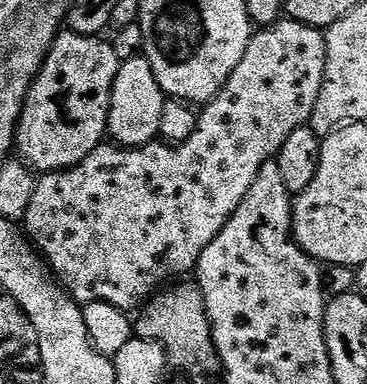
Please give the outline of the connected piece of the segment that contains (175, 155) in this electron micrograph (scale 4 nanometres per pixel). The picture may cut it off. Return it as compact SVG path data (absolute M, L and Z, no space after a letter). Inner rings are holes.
M282 18L272 26L265 26L254 31L239 66L235 66L235 70L231 74L231 78L227 78L223 90L219 90L216 98L200 109L195 134L191 134L191 138L187 138L187 142L176 146L164 142L154 142L144 144L141 148L122 148L112 142L102 142L98 148L91 150L91 154L87 154L87 158L83 158L81 164L77 164L73 168L66 168L64 172L44 173L37 180L35 194L31 198L31 206L27 206L23 231L35 245L45 263L49 265L61 287L78 304L84 306L91 302L107 302L111 306L132 313L134 310L140 309L166 282L176 281L178 278L184 277L181 276L184 272L192 273L196 269L203 250L207 250L207 246L211 246L211 242L221 233L223 226L227 226L227 222L235 214L235 210L239 210L239 202L243 202L247 190L251 190L251 186L257 181L259 170L267 161L277 157L283 142L287 142L287 138L291 138L291 134L295 134L295 130L306 127L310 123L313 107L325 82L324 67L327 66L328 50L325 45L325 35L326 33L322 29L312 28L303 22L288 18Z

